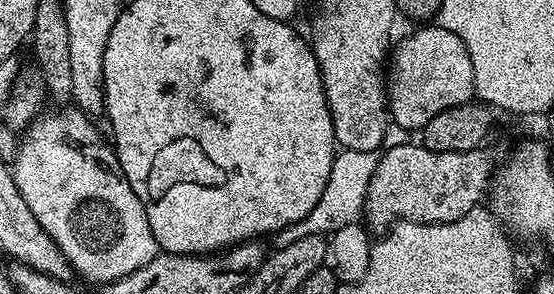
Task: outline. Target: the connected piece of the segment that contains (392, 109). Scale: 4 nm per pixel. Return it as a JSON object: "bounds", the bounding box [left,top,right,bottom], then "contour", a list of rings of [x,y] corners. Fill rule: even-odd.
{"bounds":[385,23,475,133],"contour":[[[437,23],[422,27],[394,46],[385,77],[388,116],[394,126],[409,133],[420,132],[438,113],[470,102],[475,95],[472,57],[461,37]]]}

